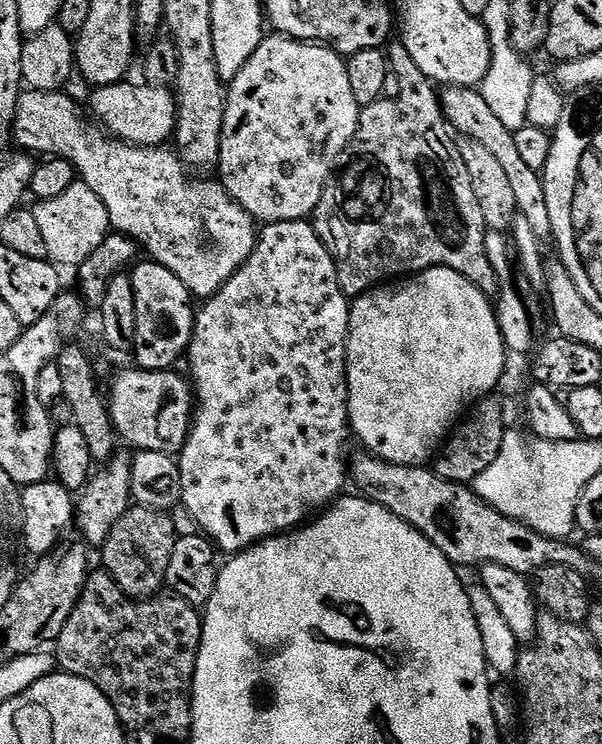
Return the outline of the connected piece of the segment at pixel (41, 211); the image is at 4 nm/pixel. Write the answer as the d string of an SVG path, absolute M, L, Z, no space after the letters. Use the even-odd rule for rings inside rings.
M73 182L66 190L62 190L56 198L39 201L35 205L38 230L46 242L48 260L57 265L72 264L79 266L96 248L105 243L104 235L110 232L106 206L102 206L102 198L90 190L83 182Z

